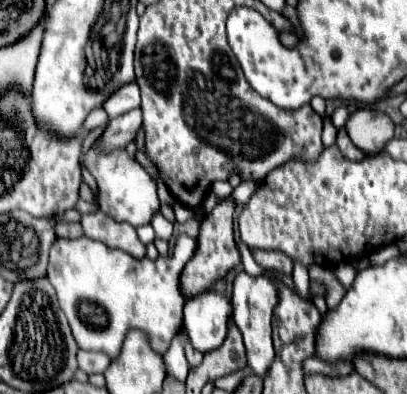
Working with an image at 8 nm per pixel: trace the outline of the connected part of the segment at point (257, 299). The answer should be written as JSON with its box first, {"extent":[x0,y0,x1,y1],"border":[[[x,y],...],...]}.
{"extent":[231,272,279,378],"border":[[[239,272],[233,282],[231,300],[233,300],[233,308],[235,308],[235,324],[241,330],[243,344],[247,350],[247,364],[255,370],[257,376],[263,378],[267,368],[271,366],[271,360],[275,358],[275,352],[271,346],[271,318],[273,318],[273,310],[279,302],[279,290],[265,276],[253,278],[247,272]]]}

